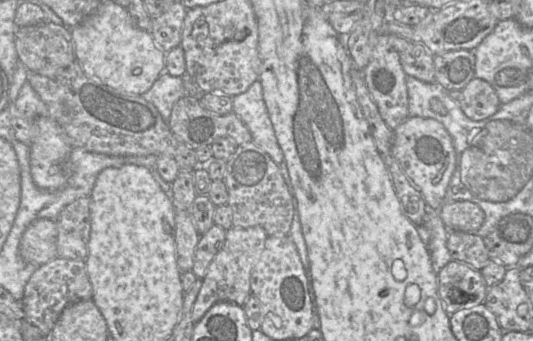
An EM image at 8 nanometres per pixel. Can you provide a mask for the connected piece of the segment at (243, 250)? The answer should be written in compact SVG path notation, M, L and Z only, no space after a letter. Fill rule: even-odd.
M232 226L226 232L223 247L210 263L202 287L195 300L192 310L192 321L198 323L206 312L217 302L230 302L244 306L251 295L251 274L255 264L265 248L268 234L260 226L240 228Z

